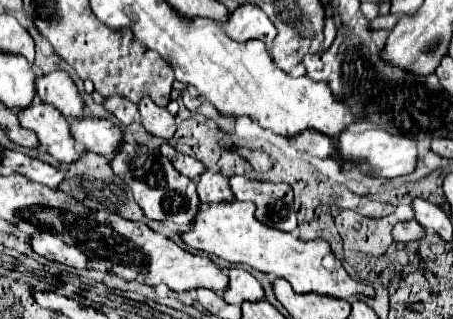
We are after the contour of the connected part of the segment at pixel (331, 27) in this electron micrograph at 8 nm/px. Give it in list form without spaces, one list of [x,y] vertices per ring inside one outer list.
[[[325,18],[325,27],[323,33],[324,41],[321,50],[325,51],[331,46],[337,33],[336,25],[333,18]]]

